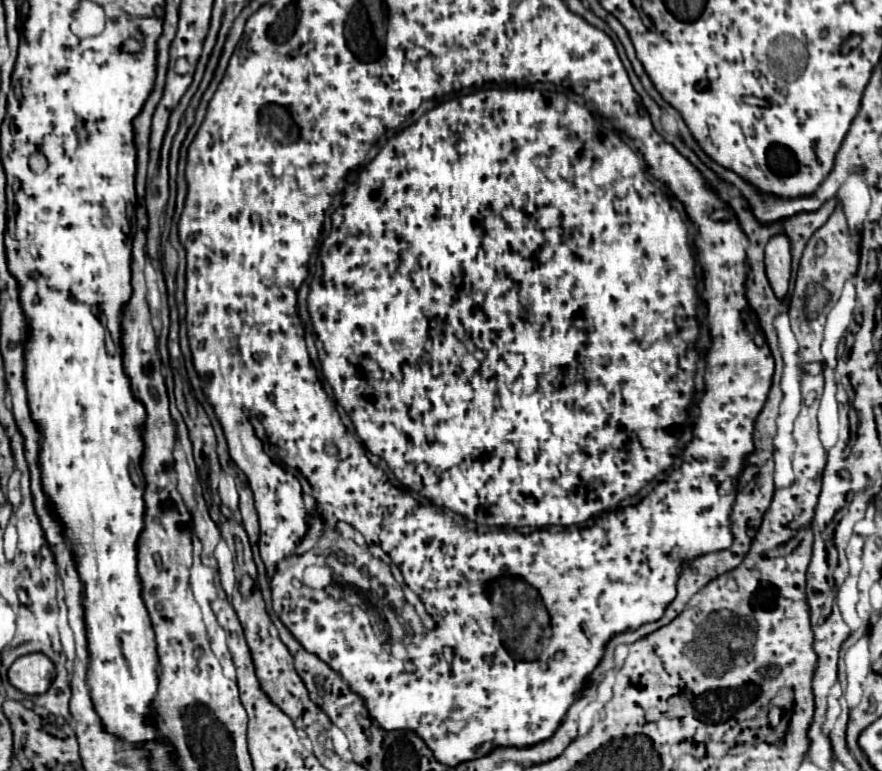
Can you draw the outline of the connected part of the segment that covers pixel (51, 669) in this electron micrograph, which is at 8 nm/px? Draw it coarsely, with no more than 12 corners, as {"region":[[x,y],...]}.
{"region":[[25,654],[9,668],[23,694],[47,692],[55,666],[45,654]]}

